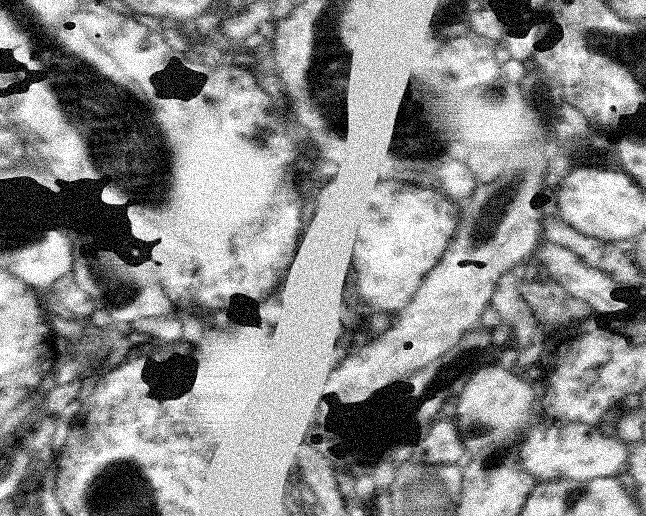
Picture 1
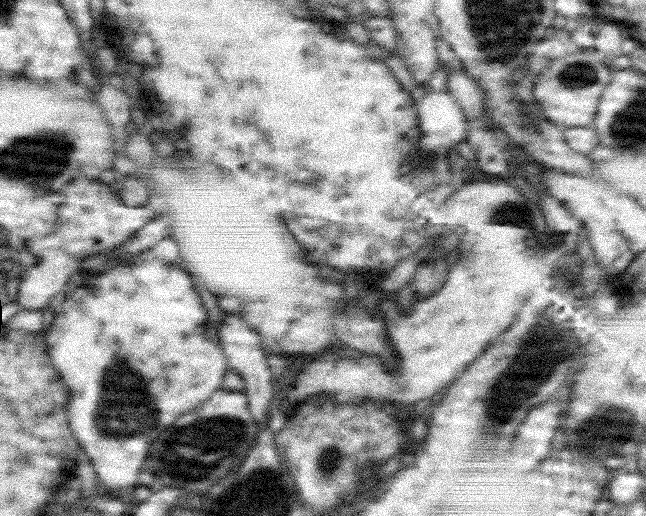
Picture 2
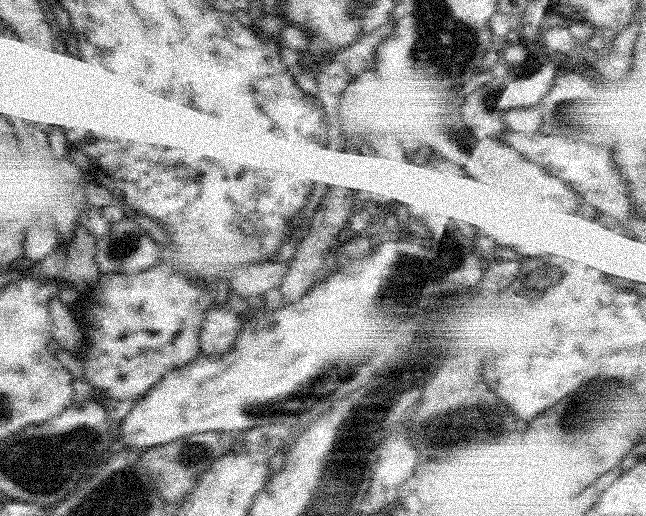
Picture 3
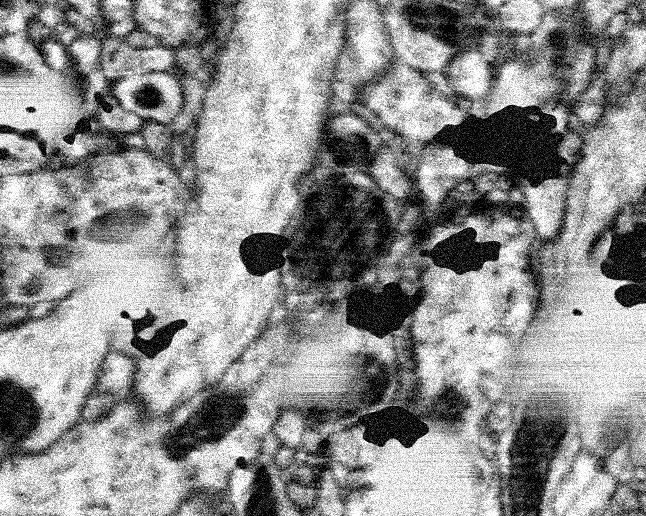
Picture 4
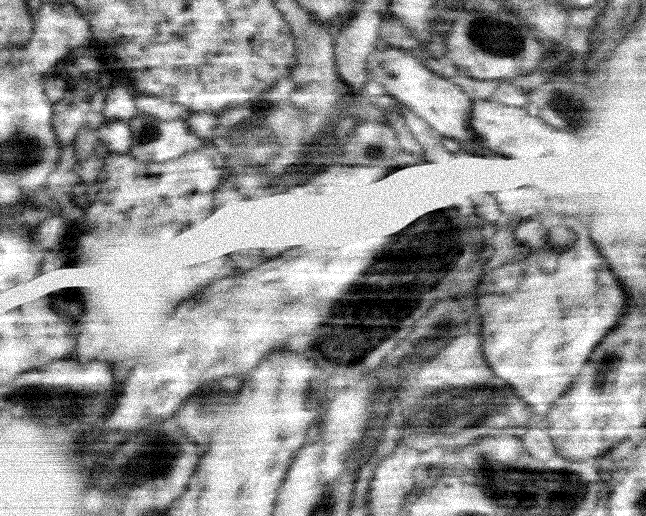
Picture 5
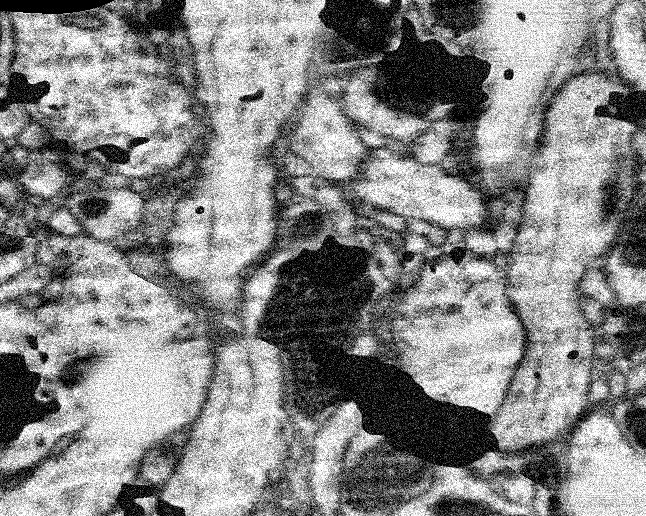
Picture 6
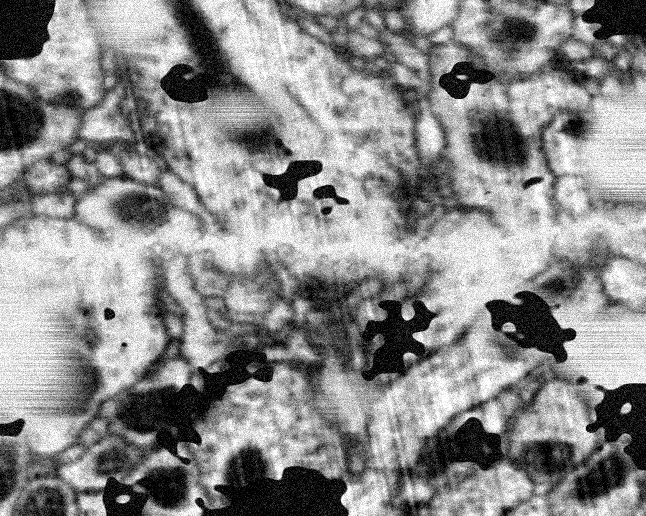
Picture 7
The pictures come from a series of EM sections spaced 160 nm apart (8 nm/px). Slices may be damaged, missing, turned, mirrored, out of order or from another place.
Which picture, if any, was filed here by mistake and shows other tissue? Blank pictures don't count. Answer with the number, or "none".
none

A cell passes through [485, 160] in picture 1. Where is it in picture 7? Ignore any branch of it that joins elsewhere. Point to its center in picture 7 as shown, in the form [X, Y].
[572, 193]

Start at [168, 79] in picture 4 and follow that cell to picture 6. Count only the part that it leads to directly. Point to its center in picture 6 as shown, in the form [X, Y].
[108, 213]

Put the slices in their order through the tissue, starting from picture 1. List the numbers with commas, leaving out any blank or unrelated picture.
1, 7, 2, 3, 5, 6, 4

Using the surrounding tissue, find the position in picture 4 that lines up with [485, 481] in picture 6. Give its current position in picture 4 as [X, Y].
[458, 409]

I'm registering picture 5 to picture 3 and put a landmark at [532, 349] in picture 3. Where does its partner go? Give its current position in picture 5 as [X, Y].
[549, 331]

